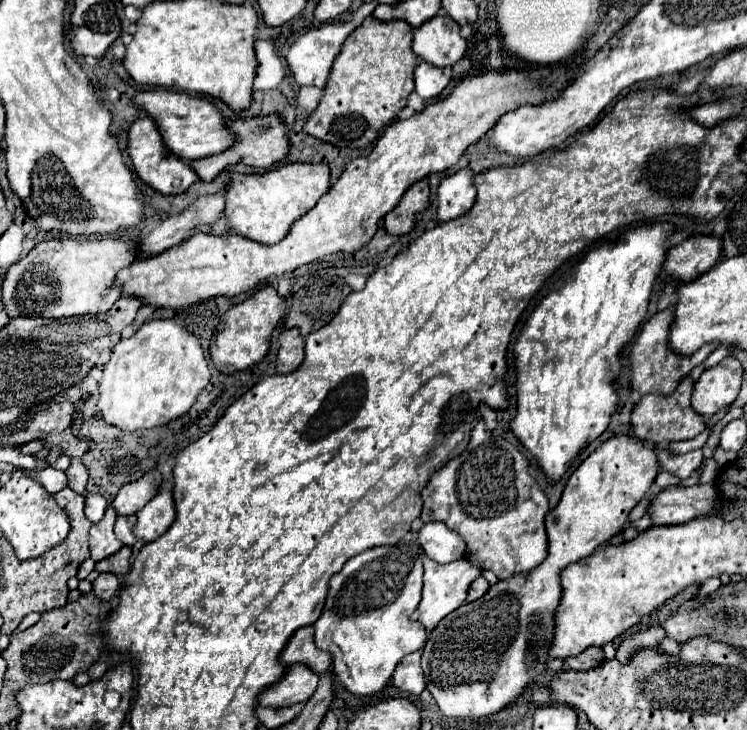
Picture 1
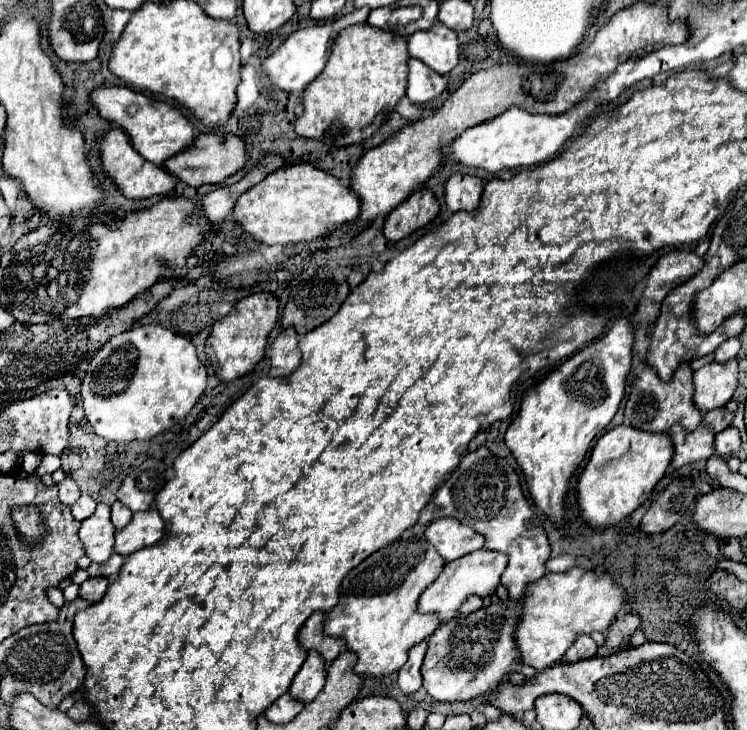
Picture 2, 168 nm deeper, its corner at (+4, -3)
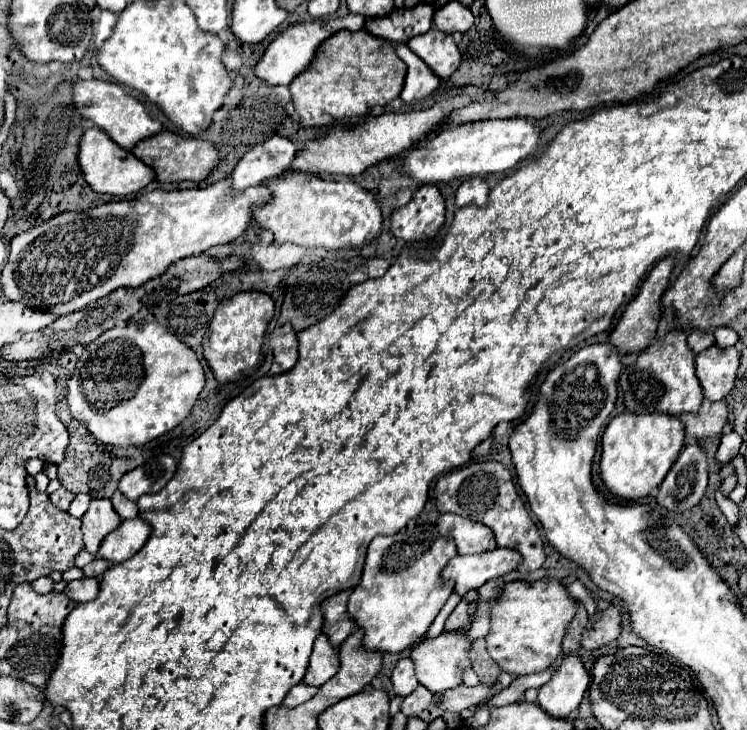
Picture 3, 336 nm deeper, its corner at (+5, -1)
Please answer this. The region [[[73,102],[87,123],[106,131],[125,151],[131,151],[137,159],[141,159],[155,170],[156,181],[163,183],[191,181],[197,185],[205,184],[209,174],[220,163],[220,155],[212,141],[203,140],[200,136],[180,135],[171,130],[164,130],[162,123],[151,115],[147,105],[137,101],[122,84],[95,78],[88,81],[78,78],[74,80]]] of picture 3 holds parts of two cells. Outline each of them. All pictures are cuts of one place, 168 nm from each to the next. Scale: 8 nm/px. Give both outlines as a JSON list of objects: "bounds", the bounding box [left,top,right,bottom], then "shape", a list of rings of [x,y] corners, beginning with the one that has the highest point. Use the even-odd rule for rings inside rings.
[{"bounds":[73,78,164,151],"shape":[[[78,78],[74,80],[73,102],[87,123],[106,131],[111,139],[123,147],[125,151],[133,150],[145,139],[153,138],[153,135],[164,130],[162,123],[151,115],[152,113],[147,105],[137,101],[122,84],[117,84],[117,82],[109,83],[109,81],[95,78],[87,81]]]},{"bounds":[131,130,220,185],"shape":[[[161,130],[161,133],[153,135],[153,138],[145,139],[131,150],[131,153],[155,170],[156,181],[163,183],[191,181],[197,185],[205,184],[209,174],[220,163],[220,155],[212,141],[203,140],[200,136],[180,135],[171,130]]]}]

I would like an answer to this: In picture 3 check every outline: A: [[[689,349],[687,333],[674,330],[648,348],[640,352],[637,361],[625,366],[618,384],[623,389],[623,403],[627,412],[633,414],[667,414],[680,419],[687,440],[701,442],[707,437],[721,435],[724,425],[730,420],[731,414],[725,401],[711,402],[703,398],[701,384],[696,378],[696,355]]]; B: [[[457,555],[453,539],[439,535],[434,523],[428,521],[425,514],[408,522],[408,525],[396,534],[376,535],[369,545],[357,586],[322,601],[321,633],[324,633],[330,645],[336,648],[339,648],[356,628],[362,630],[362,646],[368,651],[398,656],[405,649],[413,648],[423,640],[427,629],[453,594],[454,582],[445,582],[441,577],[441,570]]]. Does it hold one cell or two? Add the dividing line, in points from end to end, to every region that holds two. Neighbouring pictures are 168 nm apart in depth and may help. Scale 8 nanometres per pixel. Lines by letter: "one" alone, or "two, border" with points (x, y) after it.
A: two, border (704, 399), (696, 413), (684, 413), (678, 418)
B: two, border (352, 589), (347, 597), (345, 613), (356, 627)

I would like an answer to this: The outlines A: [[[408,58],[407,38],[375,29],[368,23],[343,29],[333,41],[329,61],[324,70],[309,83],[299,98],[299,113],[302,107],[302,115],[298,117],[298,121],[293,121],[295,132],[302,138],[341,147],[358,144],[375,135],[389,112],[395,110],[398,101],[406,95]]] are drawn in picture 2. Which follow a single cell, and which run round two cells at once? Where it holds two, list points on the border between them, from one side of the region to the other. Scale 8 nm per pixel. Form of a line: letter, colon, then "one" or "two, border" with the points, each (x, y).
A: one

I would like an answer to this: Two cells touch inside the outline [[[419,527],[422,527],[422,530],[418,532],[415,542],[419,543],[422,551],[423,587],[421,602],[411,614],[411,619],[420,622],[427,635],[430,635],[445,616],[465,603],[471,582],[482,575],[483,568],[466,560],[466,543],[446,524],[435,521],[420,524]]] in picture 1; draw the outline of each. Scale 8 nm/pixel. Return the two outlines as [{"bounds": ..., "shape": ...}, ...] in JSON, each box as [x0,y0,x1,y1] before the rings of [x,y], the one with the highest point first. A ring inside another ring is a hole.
[{"bounds":[415,522,466,564],"shape":[[[428,522],[420,524],[422,530],[418,532],[418,538],[415,538],[415,542],[421,546],[421,551],[440,564],[448,564],[465,557],[466,543],[462,541],[462,538],[454,530],[450,530],[446,524],[442,522]]]},{"bounds":[411,552,483,635],"shape":[[[423,552],[421,553],[421,567],[423,567],[421,602],[414,613],[411,614],[411,619],[420,622],[427,635],[430,635],[445,616],[448,616],[450,612],[460,608],[465,603],[471,582],[477,576],[482,575],[483,568],[468,562],[465,557],[448,564],[440,564],[428,558]]]}]

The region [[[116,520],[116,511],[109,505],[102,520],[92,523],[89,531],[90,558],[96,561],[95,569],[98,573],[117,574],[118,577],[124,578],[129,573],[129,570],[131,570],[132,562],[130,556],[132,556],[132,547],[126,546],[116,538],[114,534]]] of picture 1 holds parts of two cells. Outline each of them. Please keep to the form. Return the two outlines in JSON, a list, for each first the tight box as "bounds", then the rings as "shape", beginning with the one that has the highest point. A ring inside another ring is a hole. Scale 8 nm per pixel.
[{"bounds":[89,505,124,562],"shape":[[[109,505],[102,520],[92,523],[89,531],[90,558],[96,562],[109,558],[124,547],[114,534],[116,511]]]},{"bounds":[95,545,132,578],"shape":[[[124,545],[116,554],[96,562],[95,569],[98,573],[117,574],[118,577],[124,578],[131,570],[130,556],[132,556],[132,547]]]}]

